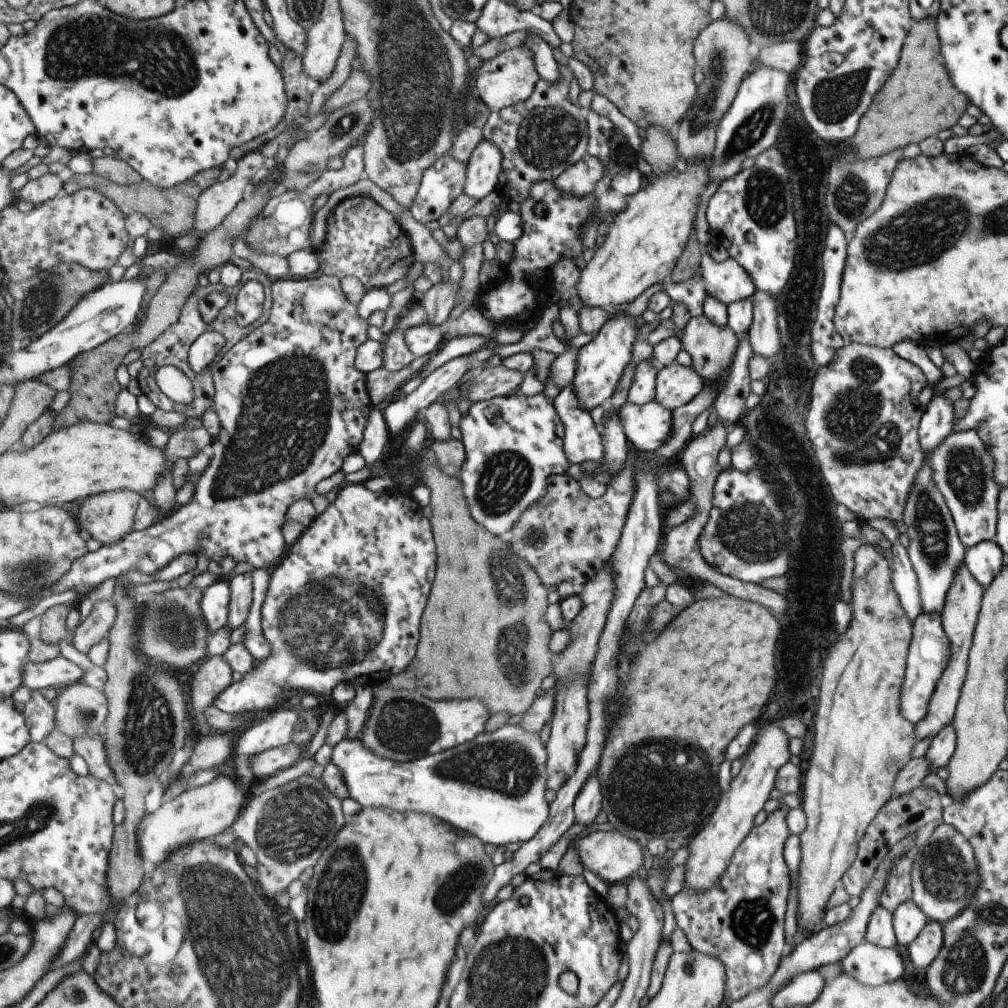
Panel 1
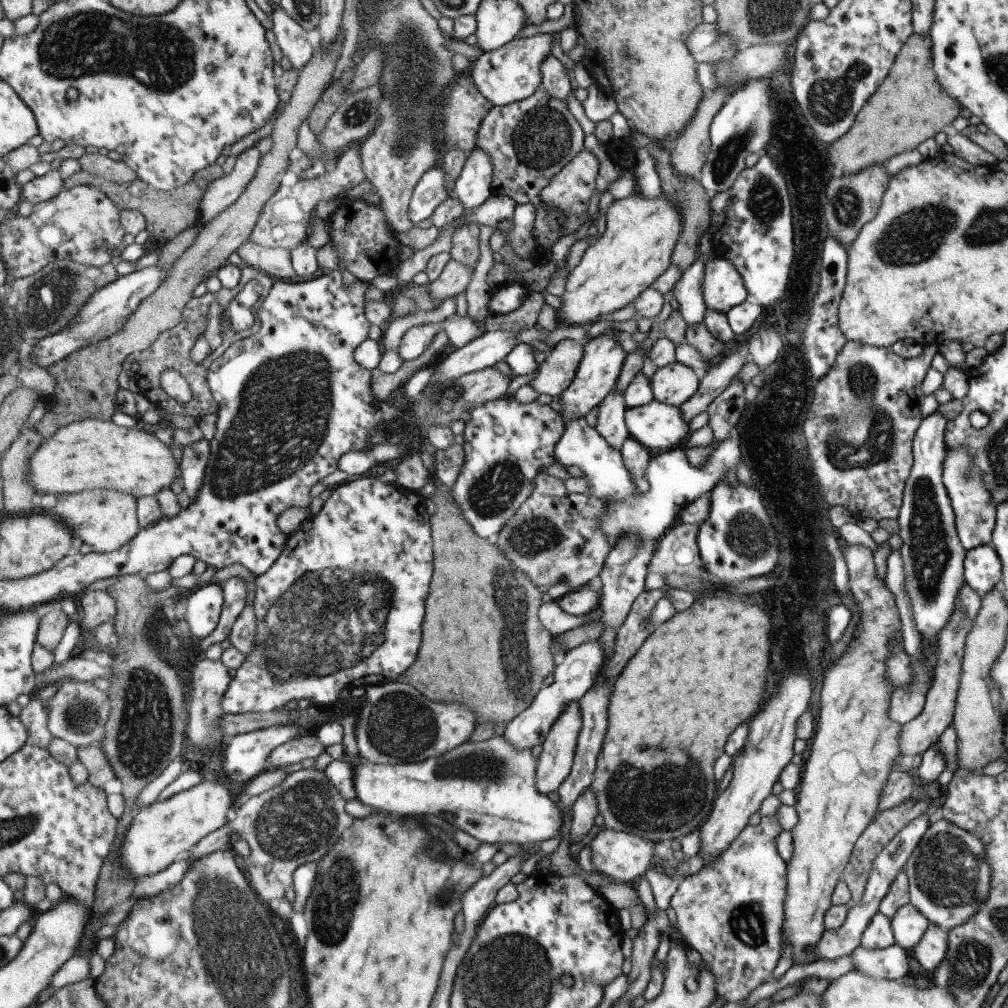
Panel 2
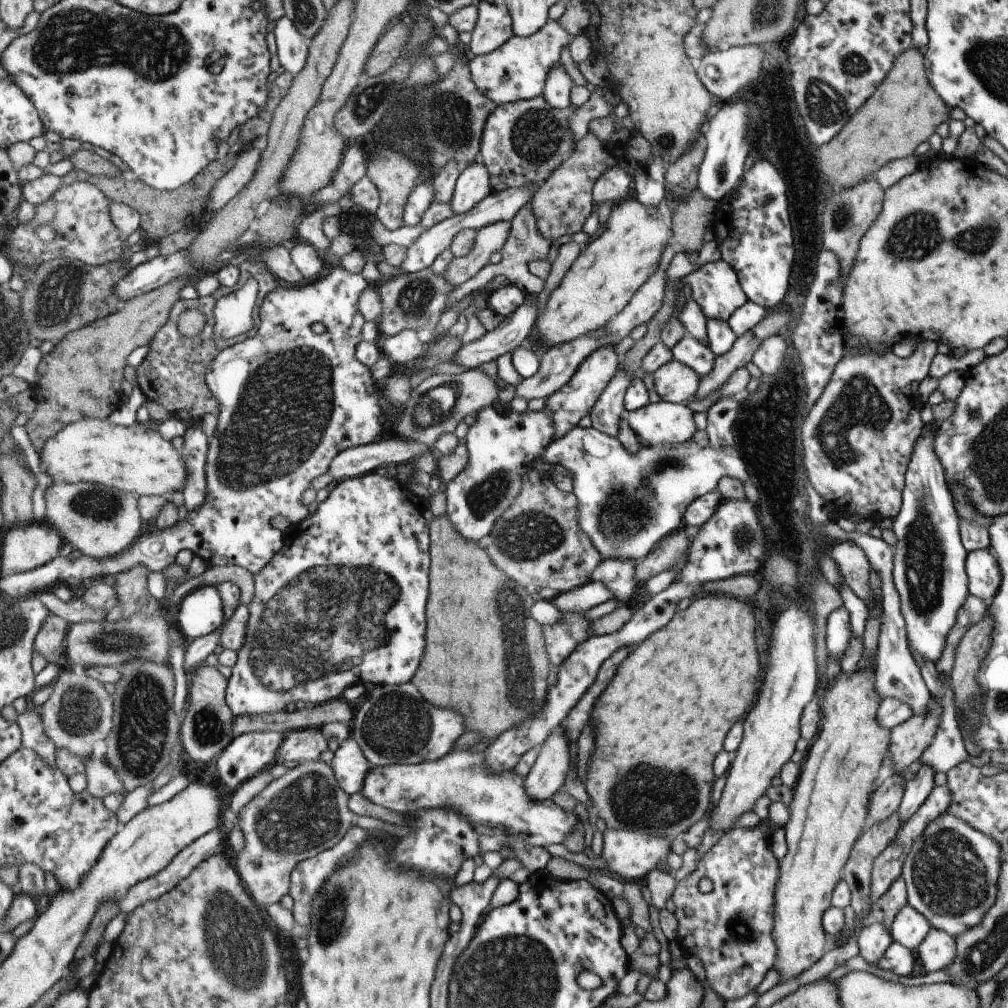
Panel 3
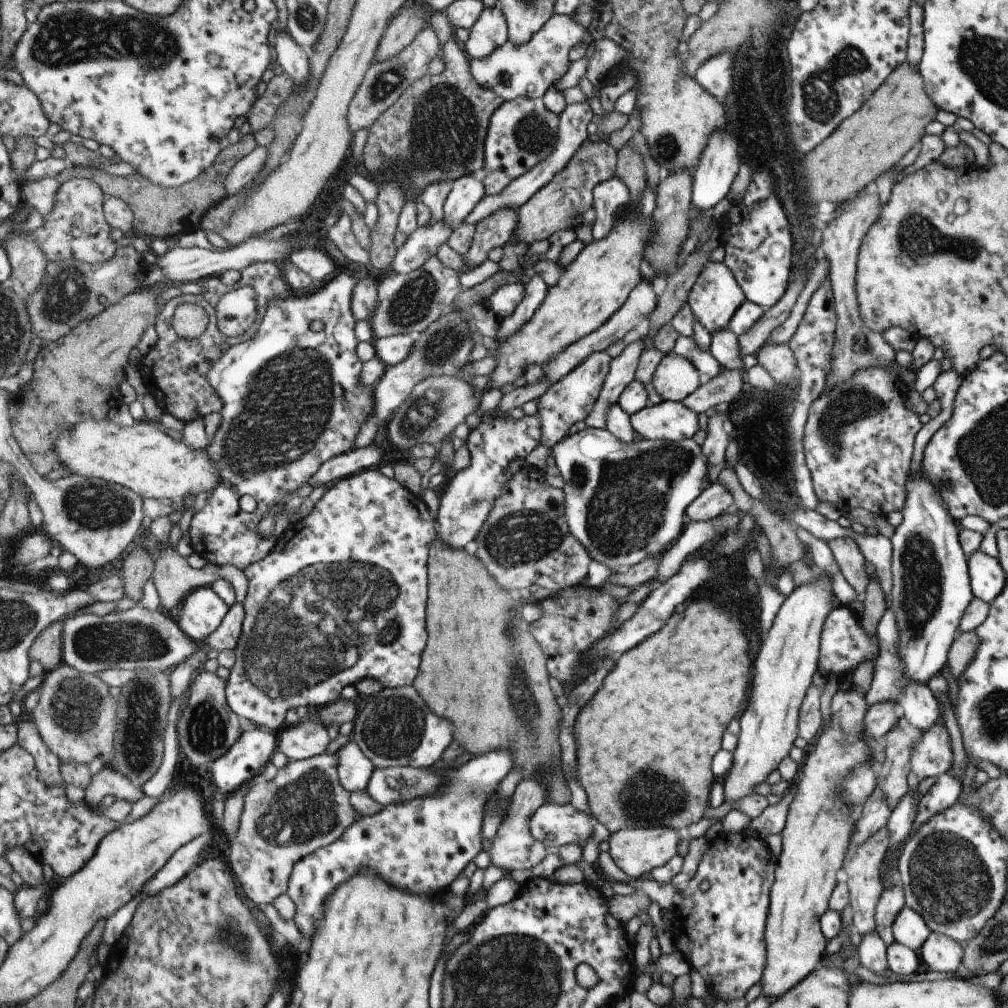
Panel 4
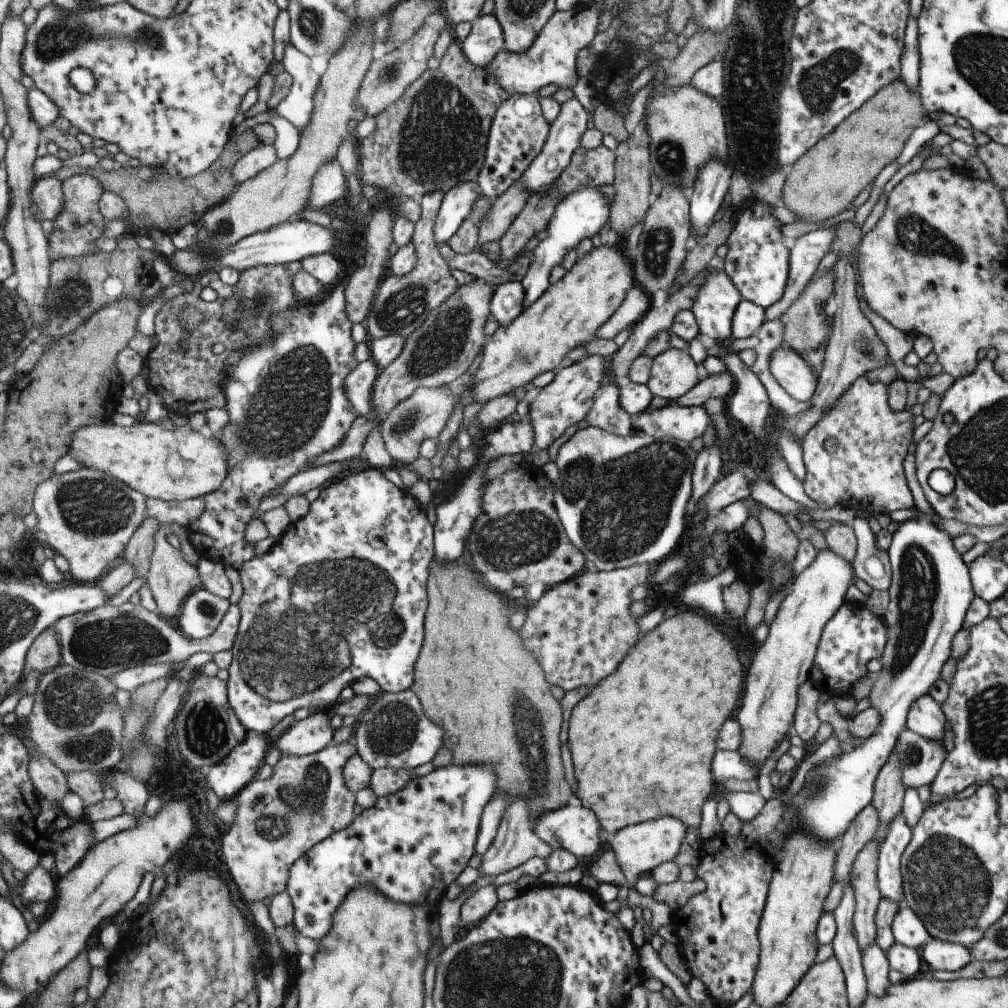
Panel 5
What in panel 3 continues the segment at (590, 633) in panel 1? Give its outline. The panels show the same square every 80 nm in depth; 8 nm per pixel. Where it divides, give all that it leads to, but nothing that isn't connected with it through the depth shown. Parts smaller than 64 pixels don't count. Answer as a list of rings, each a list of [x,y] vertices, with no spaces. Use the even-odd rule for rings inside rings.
[[[560,725],[561,730],[557,734],[550,734],[547,742],[542,744],[540,749],[539,758],[533,765],[531,772],[528,773],[526,778],[526,787],[528,788],[528,796],[530,799],[542,801],[550,799],[555,792],[560,791],[569,776],[571,770],[571,752],[569,752],[569,736],[567,732]]]

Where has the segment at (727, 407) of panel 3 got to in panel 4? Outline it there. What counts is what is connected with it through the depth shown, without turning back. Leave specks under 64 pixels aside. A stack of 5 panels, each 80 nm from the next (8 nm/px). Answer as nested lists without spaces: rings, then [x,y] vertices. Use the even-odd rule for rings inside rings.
[[[712,412],[708,416],[706,437],[700,450],[708,464],[708,479],[716,480],[718,472],[722,469],[724,452],[728,443],[728,412]]]

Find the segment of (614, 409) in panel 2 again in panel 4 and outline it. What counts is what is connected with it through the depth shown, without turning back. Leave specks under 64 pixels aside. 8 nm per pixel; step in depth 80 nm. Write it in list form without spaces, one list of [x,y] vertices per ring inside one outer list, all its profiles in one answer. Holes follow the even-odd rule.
[[[644,337],[628,344],[619,356],[612,358],[604,380],[603,390],[599,391],[593,410],[586,418],[587,426],[596,429],[606,429],[606,416],[610,406],[616,403],[617,397],[631,380],[638,363],[639,355],[644,348]]]

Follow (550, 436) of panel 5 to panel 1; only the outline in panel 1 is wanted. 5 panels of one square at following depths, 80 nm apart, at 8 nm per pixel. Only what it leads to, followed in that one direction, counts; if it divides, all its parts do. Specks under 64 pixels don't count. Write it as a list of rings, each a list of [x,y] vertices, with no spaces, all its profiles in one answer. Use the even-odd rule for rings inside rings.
[[[623,308],[613,310],[609,320],[597,330],[592,341],[579,349],[579,360],[576,365],[576,376],[573,382],[573,390],[577,392],[576,399],[583,410],[592,410],[606,398],[610,398],[625,366],[631,361],[631,346],[637,338],[639,324],[633,316],[627,316]]]

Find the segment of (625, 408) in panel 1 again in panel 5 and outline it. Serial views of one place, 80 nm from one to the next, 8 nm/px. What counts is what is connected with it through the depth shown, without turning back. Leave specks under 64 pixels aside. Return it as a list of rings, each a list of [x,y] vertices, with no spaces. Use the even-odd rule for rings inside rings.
[[[675,403],[666,404],[664,407],[656,408],[656,409],[647,409],[646,411],[640,412],[632,416],[631,419],[632,426],[634,431],[645,433],[648,437],[653,438],[661,438],[661,437],[669,437],[670,439],[675,439],[678,441],[690,441],[693,438],[699,438],[699,436],[703,436],[703,432],[705,432],[705,428],[707,426],[713,426],[715,429],[715,437],[716,437],[716,427],[712,424],[712,420],[710,420],[710,416],[705,413],[703,407],[684,407]]]

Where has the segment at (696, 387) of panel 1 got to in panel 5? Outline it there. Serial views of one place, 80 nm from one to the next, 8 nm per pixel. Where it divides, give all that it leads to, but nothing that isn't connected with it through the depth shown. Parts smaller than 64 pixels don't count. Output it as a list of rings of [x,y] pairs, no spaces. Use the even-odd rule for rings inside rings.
[[[667,349],[652,358],[647,388],[653,396],[674,401],[697,384],[693,359],[677,349]]]

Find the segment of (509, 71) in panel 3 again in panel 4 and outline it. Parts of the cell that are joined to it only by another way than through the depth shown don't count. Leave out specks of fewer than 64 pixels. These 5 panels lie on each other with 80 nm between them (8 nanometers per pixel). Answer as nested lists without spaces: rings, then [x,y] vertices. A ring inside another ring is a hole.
[[[553,15],[529,42],[518,45],[507,41],[487,58],[472,59],[473,76],[480,85],[493,89],[493,92],[506,101],[519,97],[543,97],[552,84],[567,74],[571,49],[582,43],[588,34],[587,29],[579,26],[573,18]]]

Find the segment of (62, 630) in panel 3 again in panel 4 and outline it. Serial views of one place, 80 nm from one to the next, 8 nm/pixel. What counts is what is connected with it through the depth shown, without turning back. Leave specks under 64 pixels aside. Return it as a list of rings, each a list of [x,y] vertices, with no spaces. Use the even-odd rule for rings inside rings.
[[[59,619],[51,623],[33,643],[32,660],[43,663],[47,672],[54,671],[64,663],[64,622],[64,619]]]

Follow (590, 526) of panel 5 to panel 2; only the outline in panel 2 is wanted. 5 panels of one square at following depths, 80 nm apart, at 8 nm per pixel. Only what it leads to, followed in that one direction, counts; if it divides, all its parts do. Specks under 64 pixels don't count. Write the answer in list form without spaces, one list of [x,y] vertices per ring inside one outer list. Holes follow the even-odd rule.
[[[582,417],[570,421],[569,426],[566,426],[561,443],[555,448],[555,458],[565,469],[569,466],[579,468],[583,477],[589,480],[587,495],[604,502],[604,510],[599,520],[600,530],[611,545],[626,531],[632,531],[638,537],[650,539],[655,543],[677,522],[679,512],[687,504],[709,494],[726,471],[735,471],[740,460],[738,449],[739,438],[733,429],[725,440],[709,452],[710,456],[706,457],[701,465],[689,464],[685,459],[685,452],[678,448],[672,447],[664,452],[651,453],[645,474],[649,484],[648,492],[637,493],[623,465],[621,452],[609,448],[607,442]]]

